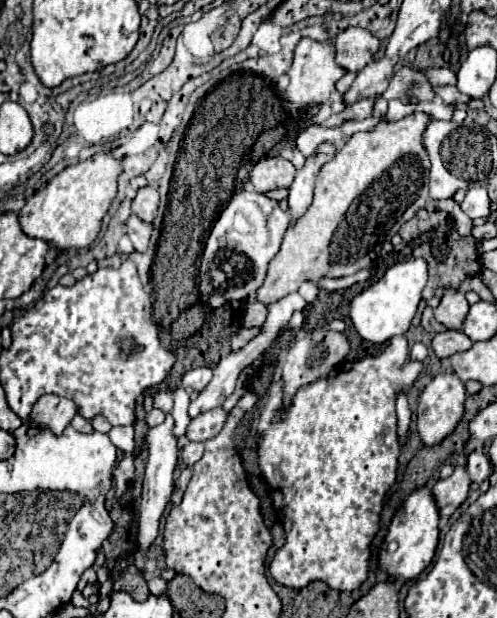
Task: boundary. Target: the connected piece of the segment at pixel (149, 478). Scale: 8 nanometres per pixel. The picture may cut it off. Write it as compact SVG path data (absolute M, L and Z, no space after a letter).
M166 414L166 420L160 426L154 426L146 434L148 440L148 464L146 464L146 474L144 474L144 488L142 488L142 504L140 504L140 526L138 526L138 544L140 550L146 550L152 540L158 534L158 524L162 518L162 512L170 500L172 488L174 488L174 468L178 460L178 448L176 448L176 438L174 438L174 418L172 414Z

